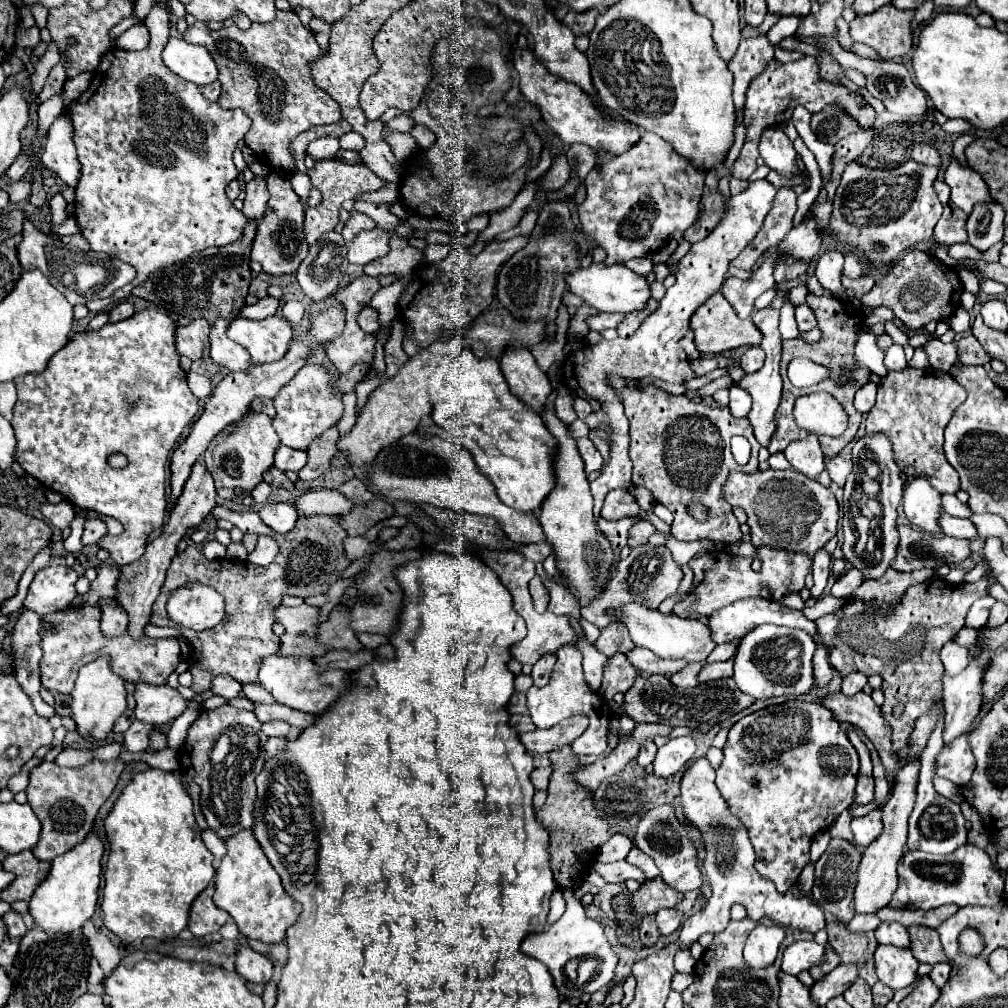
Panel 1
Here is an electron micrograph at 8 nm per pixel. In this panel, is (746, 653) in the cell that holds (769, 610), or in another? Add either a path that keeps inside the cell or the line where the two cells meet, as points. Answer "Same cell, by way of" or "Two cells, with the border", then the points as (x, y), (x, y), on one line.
Two cells, with the border (739, 641), (752, 631), (754, 627), (761, 624), (802, 628), (817, 640)

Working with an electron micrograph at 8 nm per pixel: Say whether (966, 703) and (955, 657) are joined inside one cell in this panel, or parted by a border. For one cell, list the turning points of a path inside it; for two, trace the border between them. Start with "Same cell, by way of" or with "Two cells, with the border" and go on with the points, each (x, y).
Two cells, with the border (944, 673), (950, 675), (960, 674), (968, 666), (968, 663), (970, 663), (970, 661)

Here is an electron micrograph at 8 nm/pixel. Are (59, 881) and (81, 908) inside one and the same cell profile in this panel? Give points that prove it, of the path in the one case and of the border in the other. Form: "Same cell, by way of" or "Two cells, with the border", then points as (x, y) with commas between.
Same cell, by way of (64, 899)

